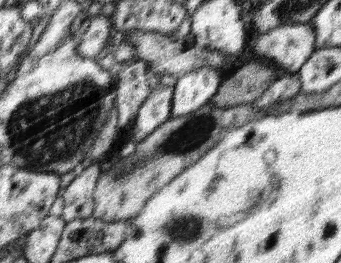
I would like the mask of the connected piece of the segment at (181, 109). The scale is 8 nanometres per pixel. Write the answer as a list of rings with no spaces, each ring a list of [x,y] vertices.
[[[202,67],[200,70],[204,73],[198,73],[198,69],[195,69],[177,79],[173,86],[176,91],[172,98],[172,118],[181,118],[200,110],[218,93],[222,77],[216,73],[216,68]]]

